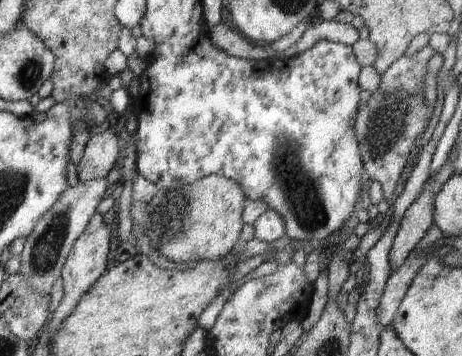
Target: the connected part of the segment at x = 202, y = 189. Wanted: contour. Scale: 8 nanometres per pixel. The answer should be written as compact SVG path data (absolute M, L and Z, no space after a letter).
M211 175L195 182L178 181L171 188L159 188L155 197L146 205L148 226L144 231L161 256L175 263L193 263L200 260L219 260L232 253L240 239L244 222L242 212L247 201L241 187L230 178Z

